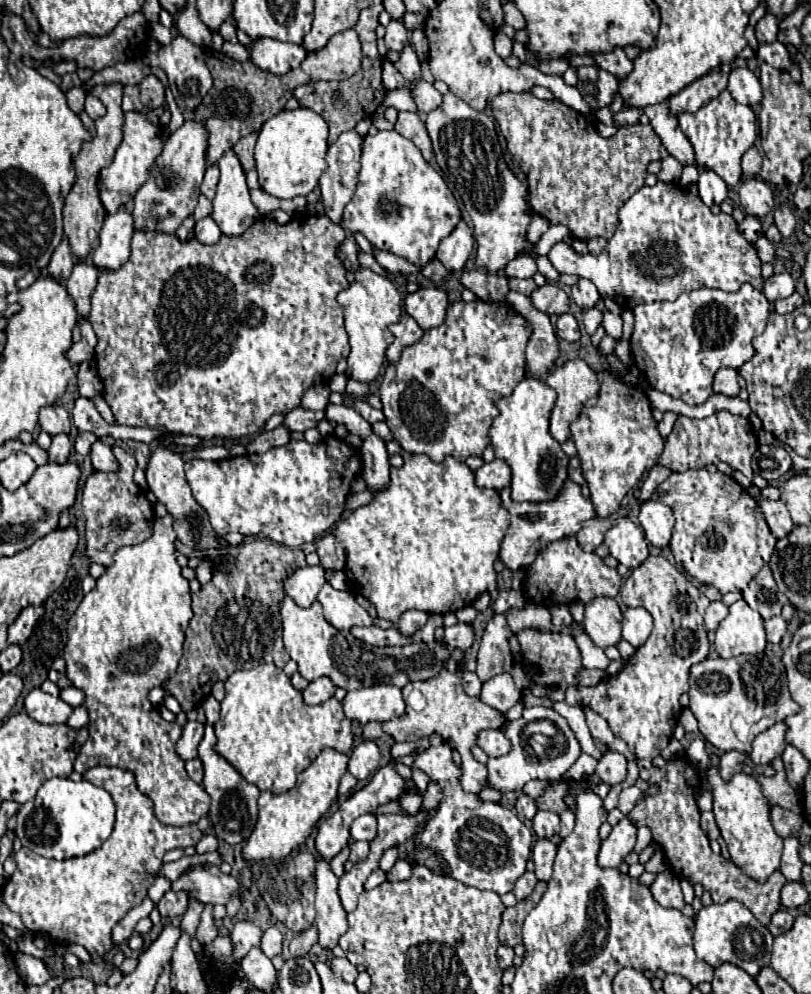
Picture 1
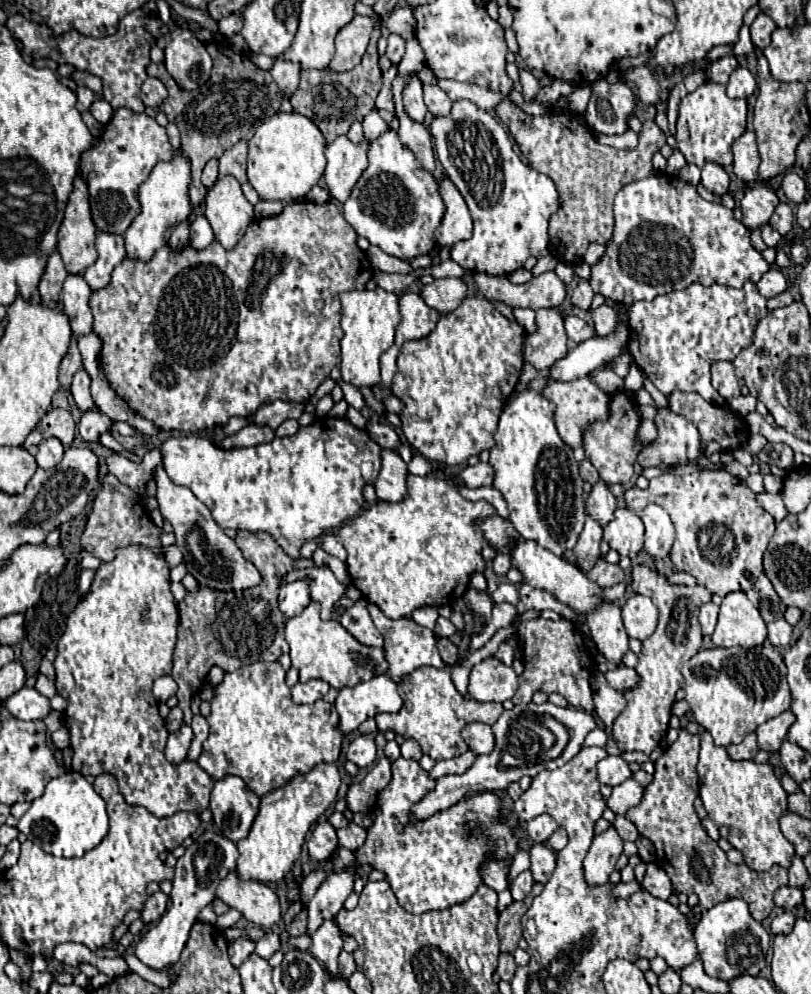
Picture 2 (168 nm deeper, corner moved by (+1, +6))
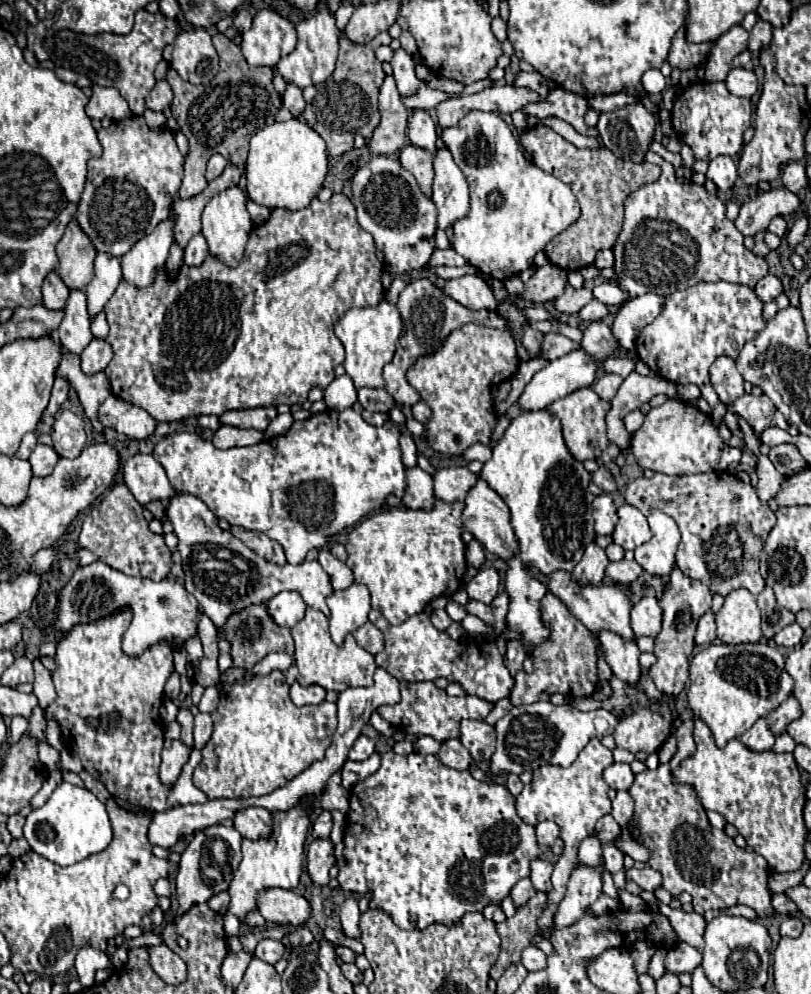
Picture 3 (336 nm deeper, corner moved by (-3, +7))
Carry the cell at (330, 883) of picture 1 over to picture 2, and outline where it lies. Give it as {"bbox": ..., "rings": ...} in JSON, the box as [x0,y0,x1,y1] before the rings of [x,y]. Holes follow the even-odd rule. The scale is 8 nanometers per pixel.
{"bbox":[310,920,342,978],"rings":[[[324,920],[324,924],[310,936],[312,938],[312,946],[310,952],[312,956],[322,962],[324,970],[328,974],[334,974],[334,978],[338,978],[338,954],[342,950],[342,936],[338,926],[332,920]]]}

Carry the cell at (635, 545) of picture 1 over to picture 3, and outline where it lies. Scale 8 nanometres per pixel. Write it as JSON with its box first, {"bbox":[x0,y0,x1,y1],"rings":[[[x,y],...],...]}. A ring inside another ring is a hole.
{"bbox":[612,503,652,551],"rings":[[[624,503],[618,509],[618,517],[620,517],[620,521],[612,533],[612,539],[616,545],[620,545],[626,551],[632,551],[638,545],[650,541],[652,533],[650,533],[648,521],[636,507]]]}

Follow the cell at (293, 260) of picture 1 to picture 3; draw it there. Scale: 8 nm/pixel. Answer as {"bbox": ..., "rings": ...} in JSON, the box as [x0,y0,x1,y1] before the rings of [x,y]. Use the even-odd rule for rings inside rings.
{"bbox":[104,193,384,423],"rings":[[[338,193],[338,195],[332,195],[330,201],[326,201],[326,203],[322,203],[314,197],[310,201],[310,205],[300,211],[274,209],[270,219],[264,225],[252,229],[244,257],[238,267],[228,267],[218,257],[208,255],[204,259],[204,263],[198,267],[182,265],[176,277],[170,277],[166,269],[160,269],[154,283],[148,285],[146,289],[134,287],[126,279],[122,279],[116,293],[112,295],[112,299],[104,305],[104,313],[106,313],[108,325],[110,325],[110,333],[108,333],[106,341],[110,343],[110,347],[114,351],[114,357],[108,363],[108,367],[104,369],[104,373],[110,379],[112,395],[126,403],[142,407],[160,423],[172,423],[172,421],[180,423],[188,417],[202,417],[202,415],[218,415],[220,417],[222,413],[230,411],[230,409],[248,409],[248,407],[262,407],[262,405],[302,405],[308,399],[310,389],[328,387],[334,379],[334,367],[338,363],[344,363],[344,347],[338,341],[338,337],[334,335],[334,325],[340,321],[340,317],[346,313],[346,309],[374,306],[378,304],[378,299],[380,301],[384,299],[384,289],[380,283],[380,275],[382,275],[384,267],[376,259],[374,249],[376,249],[374,239],[356,221],[352,201],[346,195]]]}

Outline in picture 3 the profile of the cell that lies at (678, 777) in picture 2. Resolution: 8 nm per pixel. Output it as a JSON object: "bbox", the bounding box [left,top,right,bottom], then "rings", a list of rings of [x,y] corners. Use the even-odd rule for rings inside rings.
{"bbox":[630,719,774,917],"rings":[[[686,719],[678,727],[676,739],[678,751],[670,761],[670,769],[646,769],[636,775],[634,785],[630,787],[630,795],[636,803],[630,823],[632,837],[650,849],[648,865],[662,873],[662,887],[674,897],[682,891],[690,893],[696,913],[704,915],[706,911],[724,911],[738,903],[752,907],[758,917],[774,913],[770,903],[772,893],[768,889],[766,859],[758,853],[746,853],[730,843],[730,839],[714,835],[694,787],[674,781],[674,769],[696,751],[692,719]]]}

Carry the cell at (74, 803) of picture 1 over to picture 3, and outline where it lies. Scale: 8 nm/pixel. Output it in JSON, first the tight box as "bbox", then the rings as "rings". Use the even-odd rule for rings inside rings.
{"bbox":[24,781,112,865],"rings":[[[62,781],[44,807],[34,809],[26,817],[24,837],[32,851],[58,865],[74,865],[98,851],[104,851],[112,841],[112,825],[104,803],[88,789]]]}

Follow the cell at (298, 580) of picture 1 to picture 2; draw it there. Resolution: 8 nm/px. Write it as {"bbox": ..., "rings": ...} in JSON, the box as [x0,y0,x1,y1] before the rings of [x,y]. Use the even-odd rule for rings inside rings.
{"bbox":[278,580,310,618],"rings":[[[296,580],[296,582],[280,586],[278,608],[282,610],[284,618],[298,616],[308,604],[310,604],[310,590],[304,580]]]}

